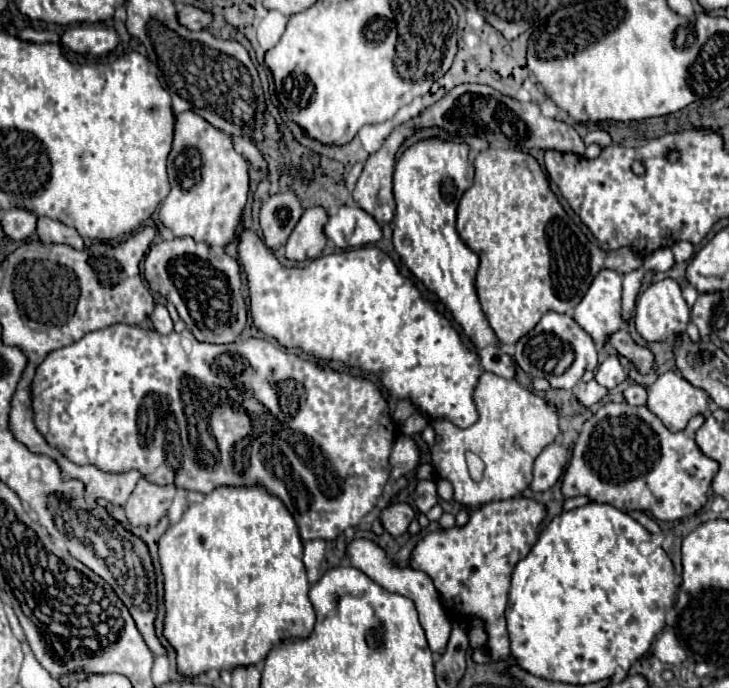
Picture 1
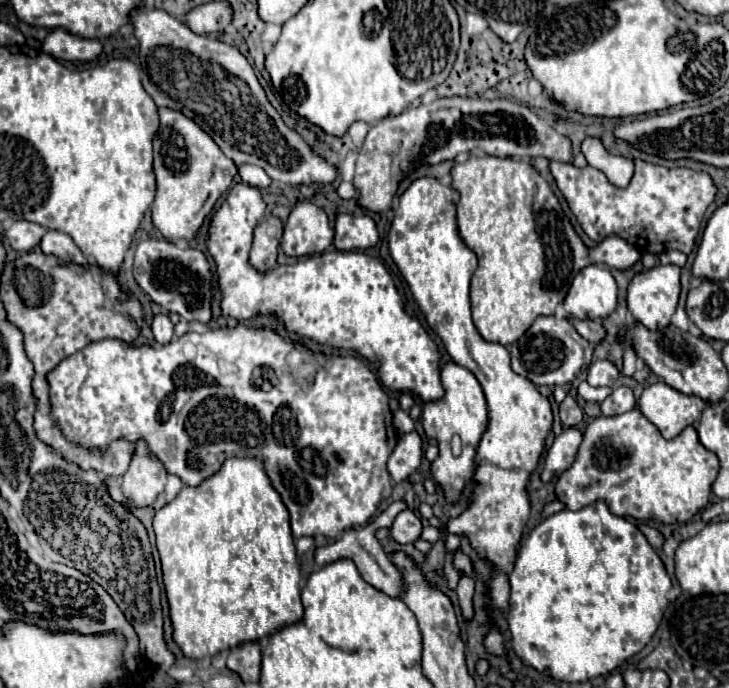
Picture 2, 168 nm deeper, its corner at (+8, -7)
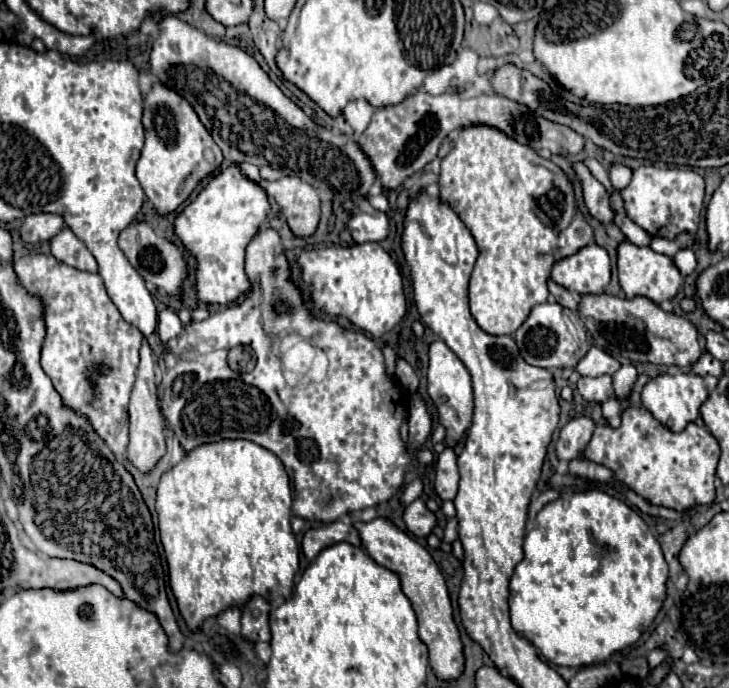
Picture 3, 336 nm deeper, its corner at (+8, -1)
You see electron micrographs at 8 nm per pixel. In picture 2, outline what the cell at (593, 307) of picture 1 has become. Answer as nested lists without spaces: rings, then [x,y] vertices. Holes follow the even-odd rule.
[[[591,264],[575,276],[563,308],[573,320],[607,318],[617,308],[617,284],[609,270]]]

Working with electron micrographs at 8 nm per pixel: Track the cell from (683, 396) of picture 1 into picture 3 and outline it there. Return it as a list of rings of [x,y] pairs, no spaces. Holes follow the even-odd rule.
[[[677,372],[677,374],[661,374],[657,378],[651,378],[643,386],[641,404],[671,432],[681,432],[689,422],[695,422],[699,418],[699,408],[707,400],[707,396],[709,396],[709,390],[701,376],[693,372]]]

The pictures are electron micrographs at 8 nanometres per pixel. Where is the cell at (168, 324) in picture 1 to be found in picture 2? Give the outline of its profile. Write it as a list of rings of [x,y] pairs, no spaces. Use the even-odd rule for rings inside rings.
[[[157,314],[157,316],[153,318],[151,330],[153,330],[155,340],[157,340],[159,344],[167,344],[167,342],[171,342],[171,338],[173,338],[173,324],[171,324],[169,316],[165,316],[165,314]]]

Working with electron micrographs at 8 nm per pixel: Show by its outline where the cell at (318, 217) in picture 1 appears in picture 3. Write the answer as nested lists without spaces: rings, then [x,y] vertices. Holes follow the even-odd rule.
[[[283,176],[277,182],[261,182],[265,192],[275,198],[297,236],[311,236],[319,224],[321,202],[315,188],[297,176]]]

